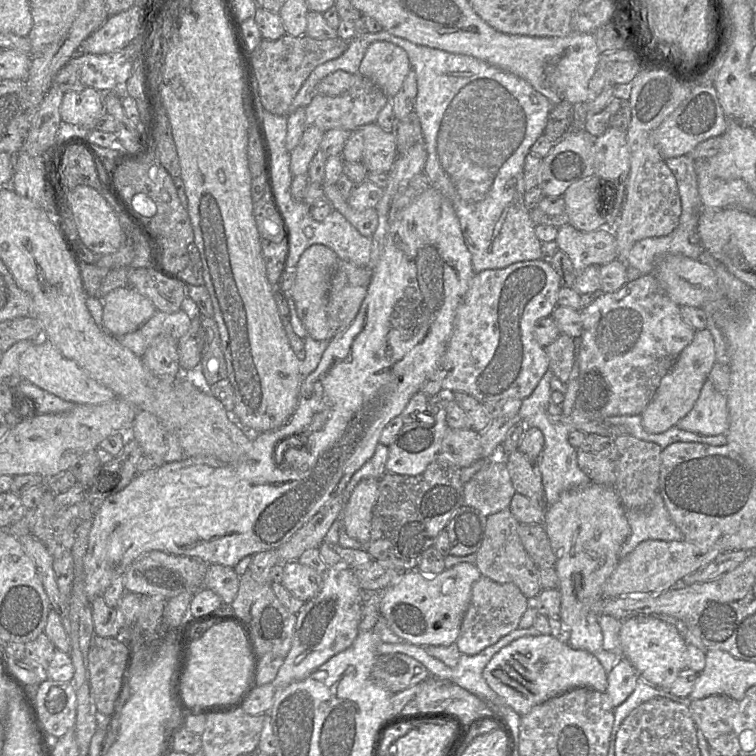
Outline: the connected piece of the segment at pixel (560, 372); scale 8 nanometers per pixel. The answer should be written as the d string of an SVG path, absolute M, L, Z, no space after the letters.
M560 334L554 342L543 348L548 356L549 369L560 381L566 383L575 361L575 340Z

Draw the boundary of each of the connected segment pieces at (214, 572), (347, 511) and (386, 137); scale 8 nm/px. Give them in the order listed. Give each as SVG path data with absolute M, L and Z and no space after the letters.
M221 564L208 565L203 587L215 592L225 603L232 603L239 588L239 575L229 566Z
M361 480L343 507L343 525L351 538L367 545L370 539L372 512L379 494L379 480Z
M376 122L360 128L364 139L362 164L373 172L389 173L398 156L394 131L383 130Z

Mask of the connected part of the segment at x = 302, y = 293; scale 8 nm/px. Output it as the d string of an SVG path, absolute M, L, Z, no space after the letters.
M313 244L300 256L296 266L296 277L291 288L296 311L308 336L316 340L330 341L333 333L330 330L327 318L327 301L331 286L331 279L339 263L337 254L322 244Z

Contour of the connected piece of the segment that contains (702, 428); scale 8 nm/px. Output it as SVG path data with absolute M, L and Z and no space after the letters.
M707 379L693 408L675 426L698 435L725 434L729 428L726 394L718 392Z

